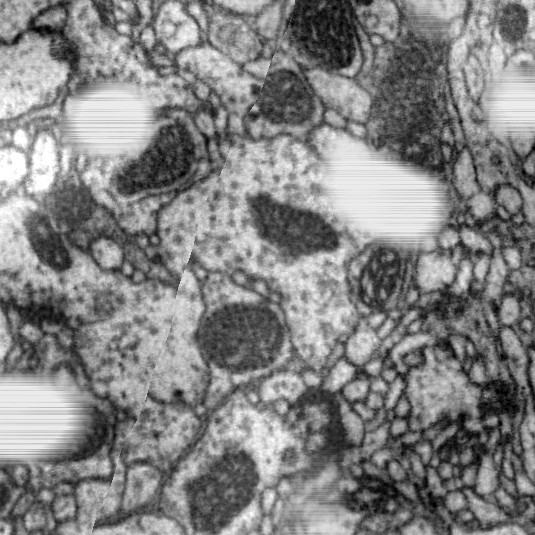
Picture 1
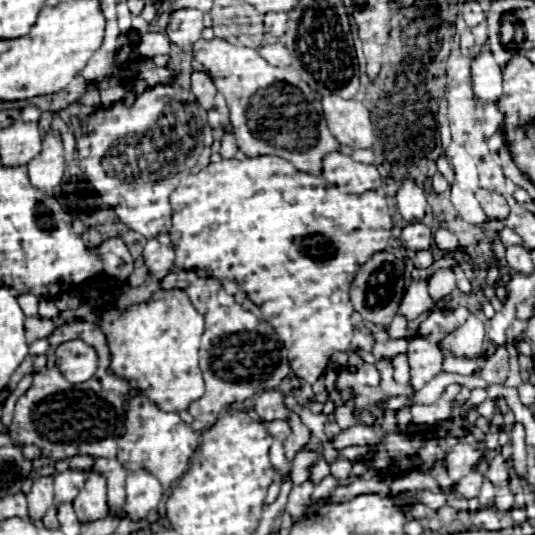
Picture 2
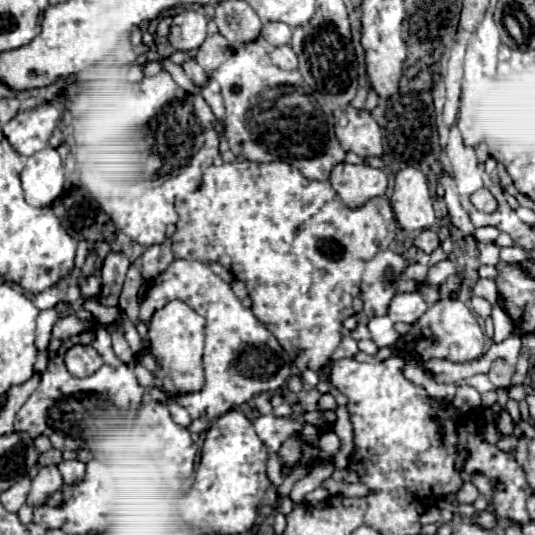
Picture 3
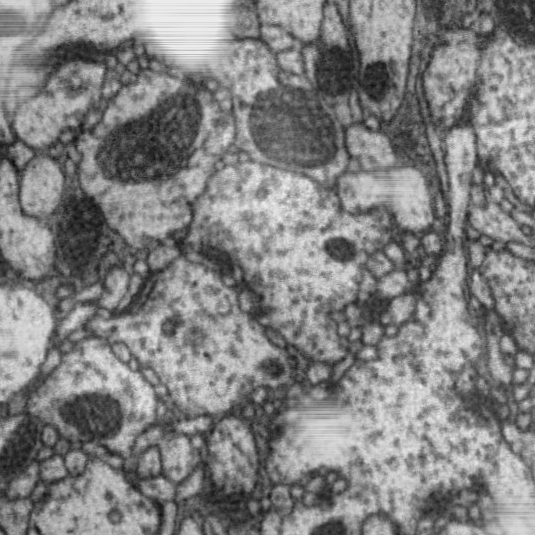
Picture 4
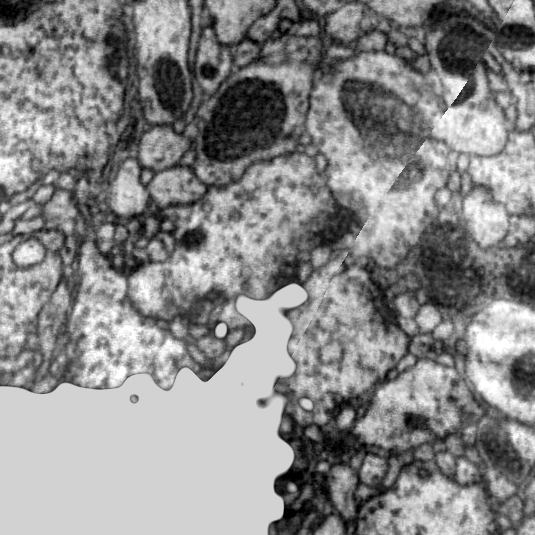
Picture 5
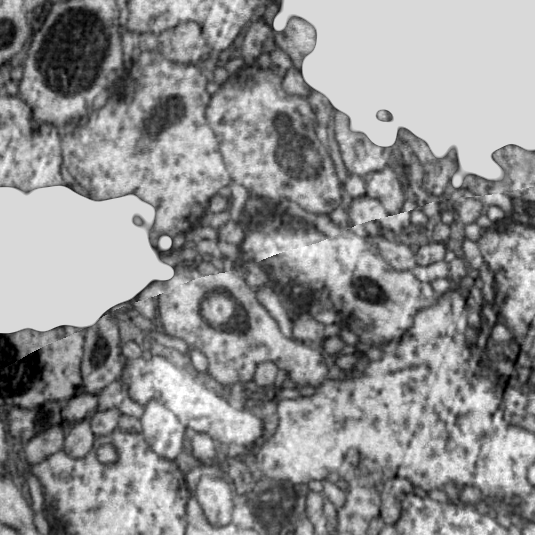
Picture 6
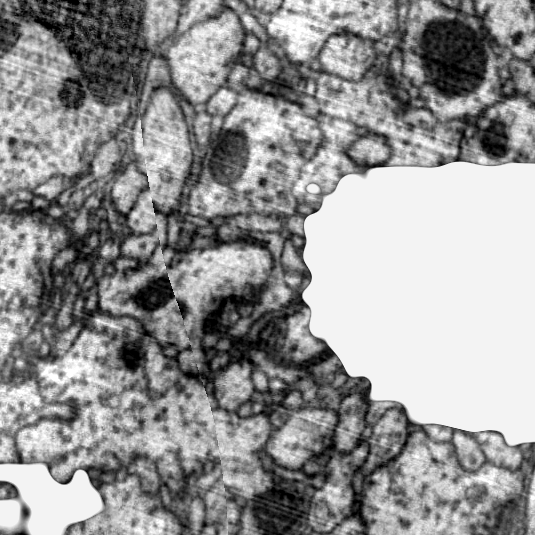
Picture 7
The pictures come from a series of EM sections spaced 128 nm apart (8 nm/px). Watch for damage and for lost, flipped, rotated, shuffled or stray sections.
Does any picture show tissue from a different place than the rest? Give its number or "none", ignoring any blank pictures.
none

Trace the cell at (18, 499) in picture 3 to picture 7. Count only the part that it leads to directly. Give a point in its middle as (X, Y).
(500, 450)

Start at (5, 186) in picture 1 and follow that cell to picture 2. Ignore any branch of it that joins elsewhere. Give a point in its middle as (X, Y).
(17, 144)

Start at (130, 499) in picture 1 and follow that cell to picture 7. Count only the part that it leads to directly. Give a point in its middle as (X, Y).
(388, 436)

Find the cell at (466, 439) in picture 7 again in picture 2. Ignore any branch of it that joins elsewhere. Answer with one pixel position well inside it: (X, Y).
(42, 497)

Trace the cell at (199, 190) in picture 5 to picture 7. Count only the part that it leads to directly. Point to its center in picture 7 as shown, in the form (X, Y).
(147, 213)

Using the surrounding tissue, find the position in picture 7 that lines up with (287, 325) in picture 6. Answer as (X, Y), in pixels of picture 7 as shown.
(260, 341)

